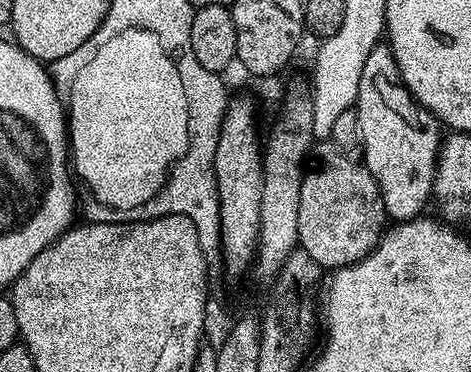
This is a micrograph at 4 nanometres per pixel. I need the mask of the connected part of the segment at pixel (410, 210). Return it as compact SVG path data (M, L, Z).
M380 43L372 55L368 55L364 71L360 71L356 108L360 115L362 136L360 157L372 179L376 179L376 187L380 187L387 218L401 223L423 216L426 204L432 201L438 150L442 148L444 129L437 117L420 112L414 96L402 82L389 44Z

